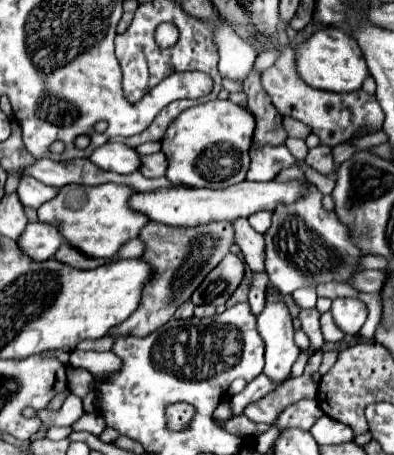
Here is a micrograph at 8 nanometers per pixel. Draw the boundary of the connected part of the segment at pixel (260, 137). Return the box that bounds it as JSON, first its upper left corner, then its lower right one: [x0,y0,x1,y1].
[245,74,287,146]

